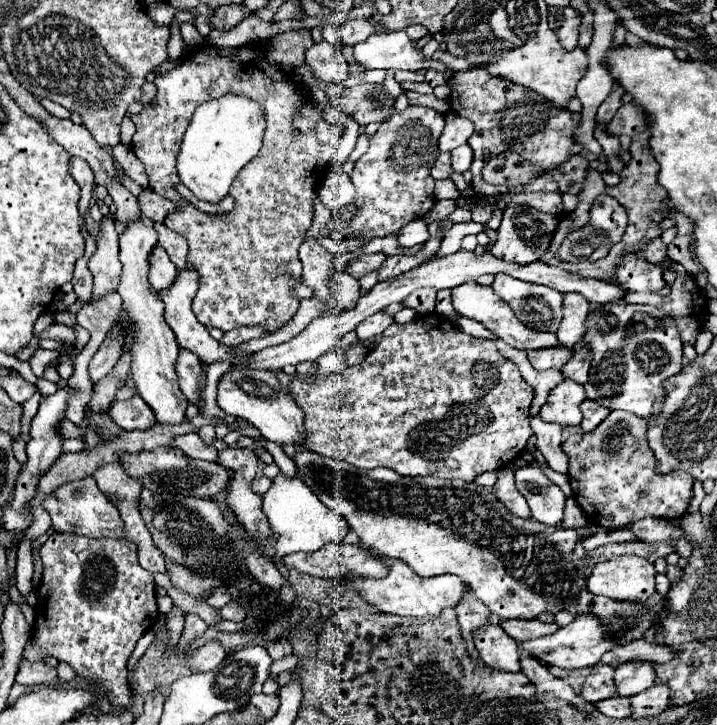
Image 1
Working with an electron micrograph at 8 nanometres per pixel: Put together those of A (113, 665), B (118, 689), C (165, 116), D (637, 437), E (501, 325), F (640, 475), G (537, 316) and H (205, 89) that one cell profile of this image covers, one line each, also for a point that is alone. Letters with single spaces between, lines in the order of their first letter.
A B
C H
D F
E
G

